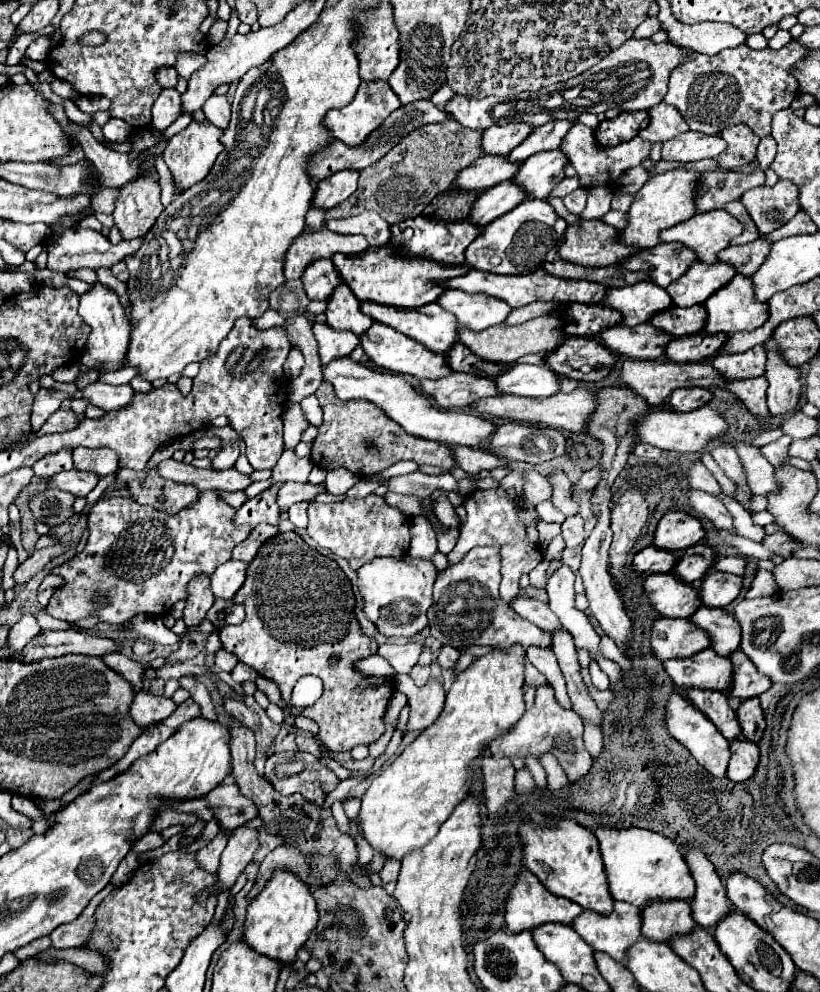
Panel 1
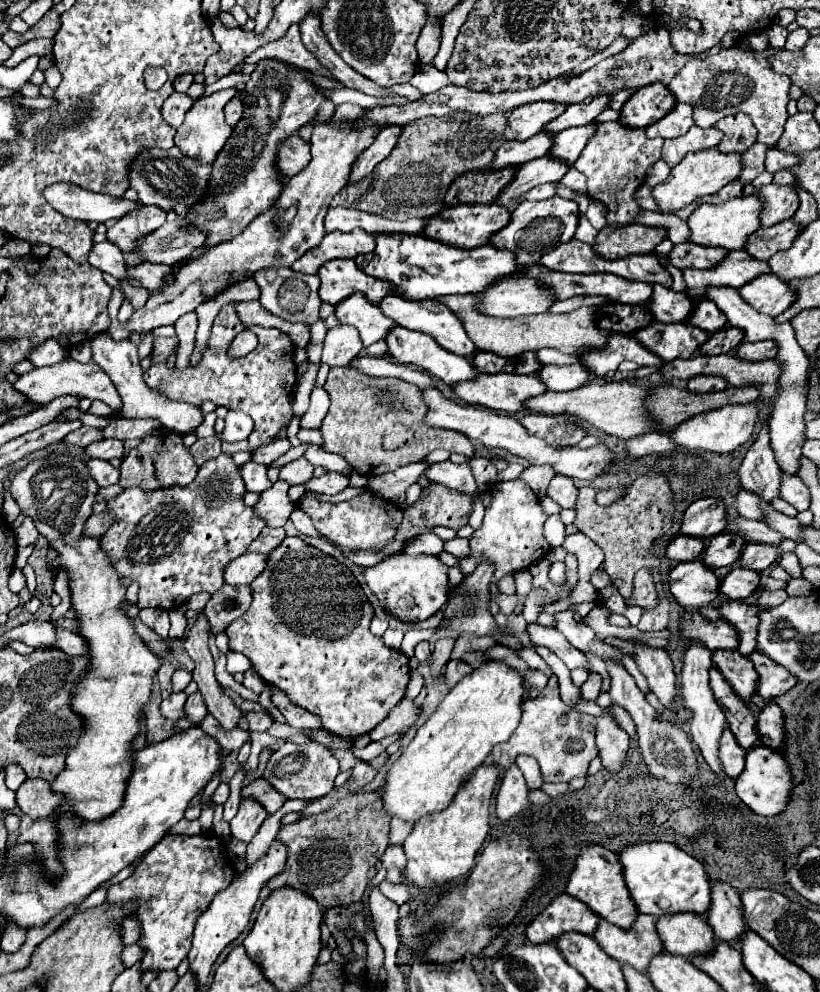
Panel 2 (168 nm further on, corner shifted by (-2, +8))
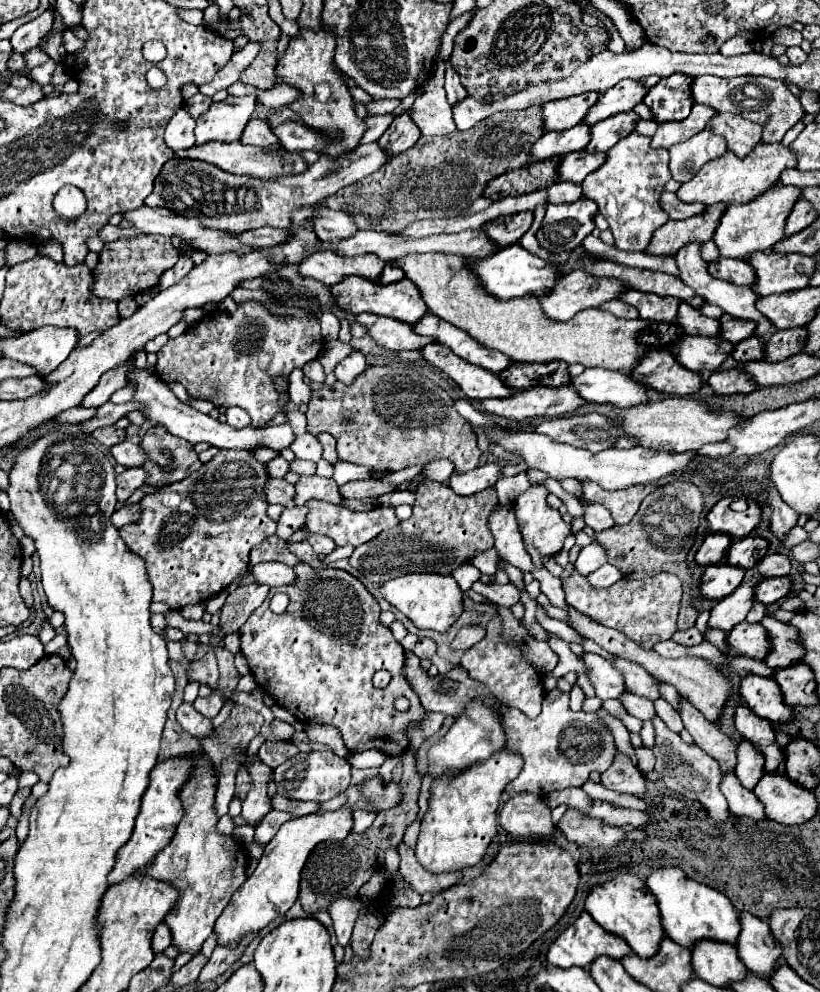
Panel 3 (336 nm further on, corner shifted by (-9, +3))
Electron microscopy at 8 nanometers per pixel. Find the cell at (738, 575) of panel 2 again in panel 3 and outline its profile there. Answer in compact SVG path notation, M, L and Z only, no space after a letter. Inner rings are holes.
M773 577L763 579L755 589L755 601L761 601L765 605L771 605L783 597L787 597L793 591L791 577Z

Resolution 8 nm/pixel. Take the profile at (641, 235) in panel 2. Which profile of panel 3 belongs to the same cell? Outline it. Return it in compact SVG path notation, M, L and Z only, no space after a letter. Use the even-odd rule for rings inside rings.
M725 203L711 205L703 213L685 219L685 221L667 221L663 227L659 227L647 247L647 253L651 255L675 255L679 247L685 243L697 241L705 243L713 239L715 227L719 225L719 219L723 211L727 209Z

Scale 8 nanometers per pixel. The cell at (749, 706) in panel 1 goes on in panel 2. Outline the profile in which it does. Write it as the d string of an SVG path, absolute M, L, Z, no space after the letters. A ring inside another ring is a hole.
M768 702L758 714L756 714L756 732L758 738L764 746L774 748L774 750L782 750L782 740L784 740L784 730L782 730L784 718L782 718L782 710L774 704Z

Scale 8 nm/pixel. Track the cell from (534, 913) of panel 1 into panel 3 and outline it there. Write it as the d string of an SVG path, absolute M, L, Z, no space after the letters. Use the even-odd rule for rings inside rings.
M581 913L581 917L575 921L575 925L565 929L559 935L559 939L553 941L553 945L549 947L549 953L547 953L547 961L549 961L549 965L561 967L561 969L569 969L569 967L589 969L591 963L597 957L601 957L601 955L611 957L615 961L621 961L623 955L631 955L631 949L629 949L629 945L621 937L611 935L603 927L599 927L599 923L595 923L589 913Z

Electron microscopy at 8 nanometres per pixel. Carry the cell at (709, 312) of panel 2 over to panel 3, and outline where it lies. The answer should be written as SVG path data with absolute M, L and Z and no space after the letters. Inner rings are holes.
M723 315L719 321L721 321L721 339L727 339L733 345L755 335L755 323L751 323L751 321L735 319L731 315Z

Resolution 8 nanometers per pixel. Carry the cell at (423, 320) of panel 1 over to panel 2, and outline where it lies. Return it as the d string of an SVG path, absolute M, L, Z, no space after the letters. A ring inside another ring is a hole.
M388 296L388 298L384 298L384 302L380 302L378 308L382 310L384 316L392 318L398 326L408 328L408 330L418 330L418 332L424 332L424 334L432 336L448 352L454 352L454 354L460 354L460 356L472 356L476 352L476 346L466 336L460 318L448 306L444 306L438 300L412 302L412 300L404 300L400 296Z

